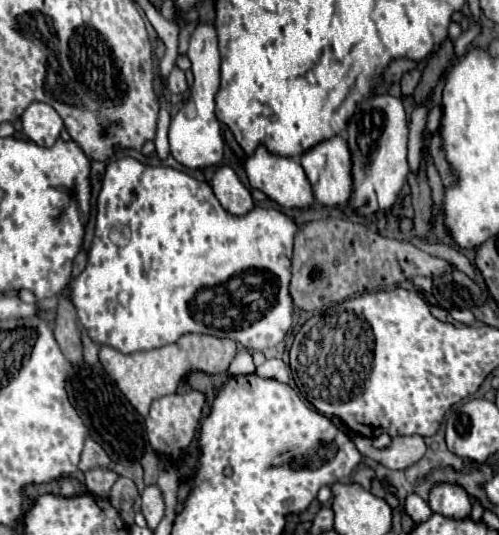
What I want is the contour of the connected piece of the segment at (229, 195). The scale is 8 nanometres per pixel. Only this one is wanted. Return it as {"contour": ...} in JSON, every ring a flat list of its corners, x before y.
{"contour":[[219,167,211,179,211,187,223,209,233,215,245,215,253,209,253,197,239,181,231,167]]}

